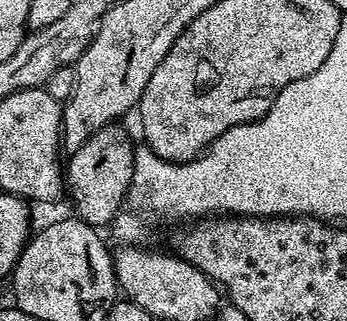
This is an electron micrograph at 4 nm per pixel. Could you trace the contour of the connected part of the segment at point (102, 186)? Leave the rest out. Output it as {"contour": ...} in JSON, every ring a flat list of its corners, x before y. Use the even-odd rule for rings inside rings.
{"contour":[[113,123,105,125,101,130,97,130,97,134,93,134,93,138,89,138,85,142,85,146,81,146,75,152,70,153,69,163,65,168,65,184,69,189,69,196,71,192,72,202,75,203,74,215,87,224,96,226,110,225,124,207,127,192,131,189,137,144,136,141,131,141,131,136,125,129,119,127,123,126]]}

